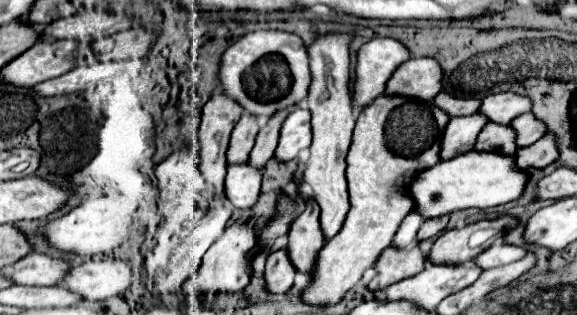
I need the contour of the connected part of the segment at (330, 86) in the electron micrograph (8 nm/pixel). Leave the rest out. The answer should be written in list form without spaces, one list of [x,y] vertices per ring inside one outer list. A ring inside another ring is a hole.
[[[328,34],[316,38],[310,46],[310,70],[312,84],[308,92],[308,108],[312,112],[312,132],[314,142],[310,146],[310,160],[304,170],[304,184],[312,190],[312,196],[320,204],[320,228],[324,230],[324,240],[334,238],[350,210],[348,202],[348,182],[346,182],[346,154],[352,144],[352,130],[356,122],[356,114],[352,112],[348,78],[350,78],[350,56],[348,44],[350,34]]]

